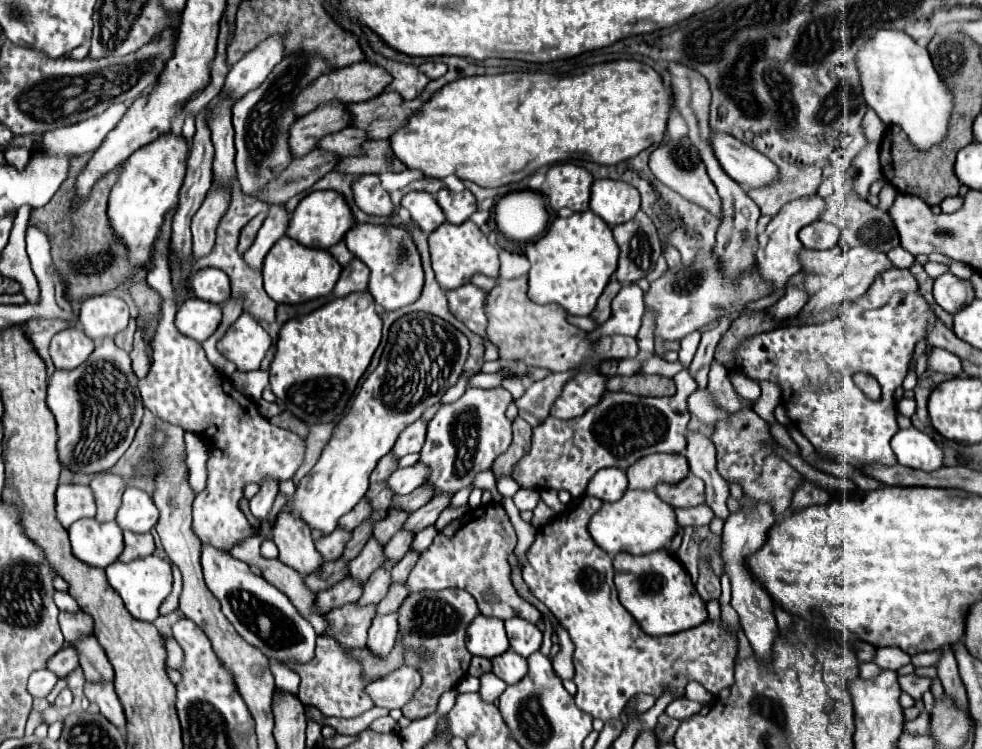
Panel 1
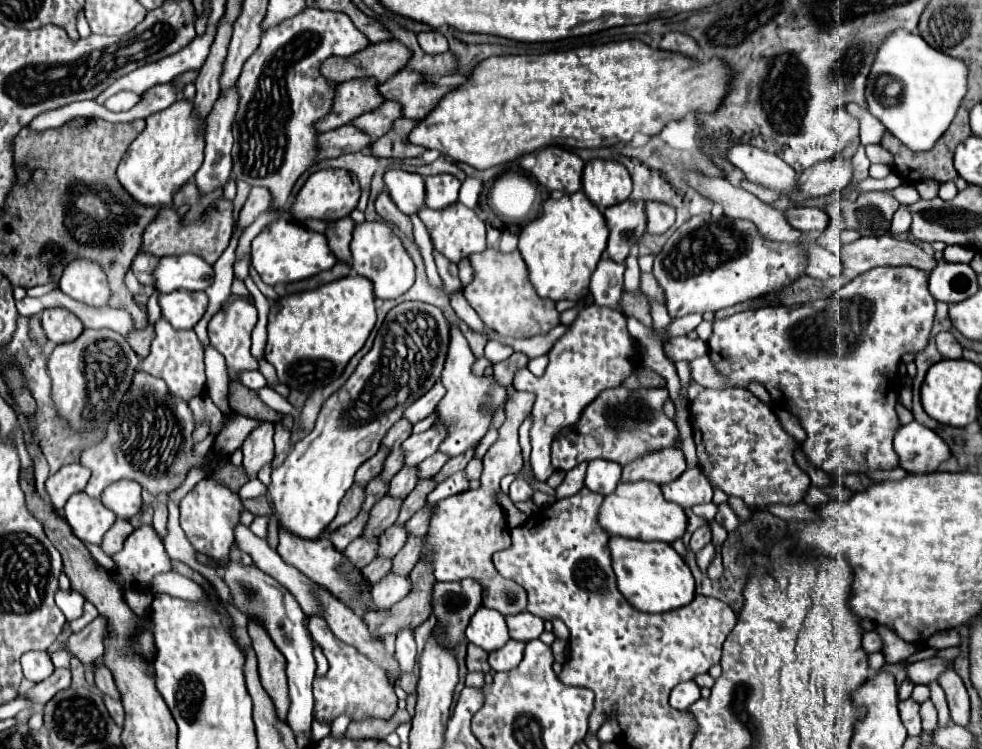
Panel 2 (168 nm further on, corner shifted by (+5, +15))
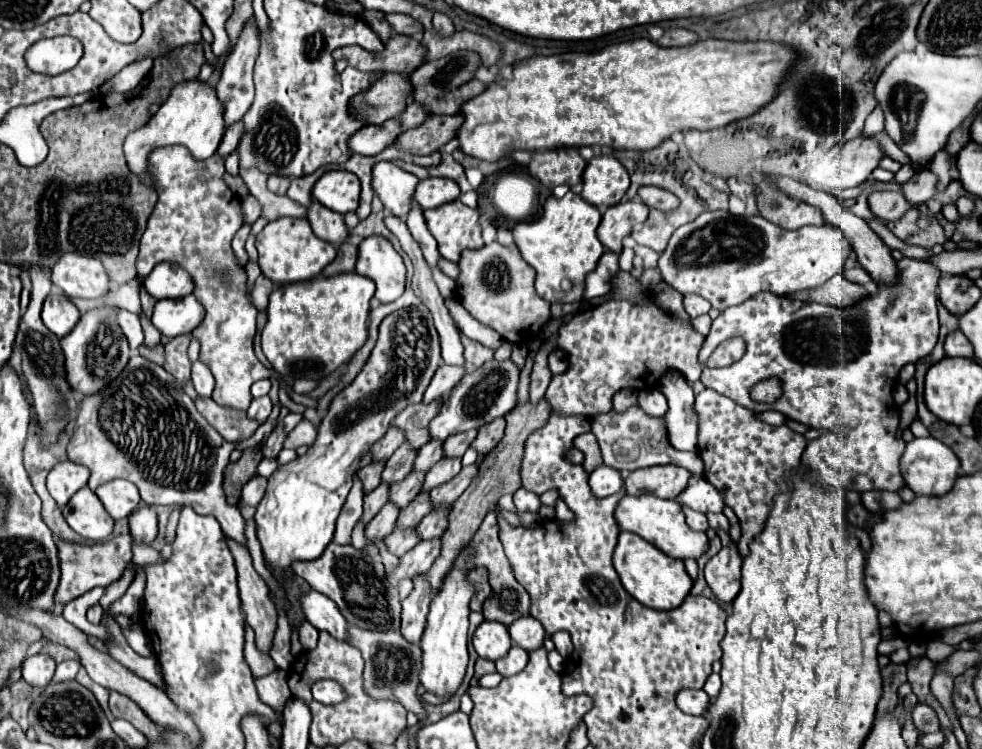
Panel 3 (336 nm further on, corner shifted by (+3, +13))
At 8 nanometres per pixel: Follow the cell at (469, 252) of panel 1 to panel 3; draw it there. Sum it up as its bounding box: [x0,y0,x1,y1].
[424,199,484,263]

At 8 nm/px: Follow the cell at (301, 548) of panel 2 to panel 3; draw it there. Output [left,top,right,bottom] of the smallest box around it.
[292,543,400,631]

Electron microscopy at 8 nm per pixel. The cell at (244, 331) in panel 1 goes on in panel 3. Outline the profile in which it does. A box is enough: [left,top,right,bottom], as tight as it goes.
[136,145,270,411]

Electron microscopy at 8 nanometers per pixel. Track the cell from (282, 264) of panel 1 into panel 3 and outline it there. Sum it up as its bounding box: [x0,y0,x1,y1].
[256,217,336,285]

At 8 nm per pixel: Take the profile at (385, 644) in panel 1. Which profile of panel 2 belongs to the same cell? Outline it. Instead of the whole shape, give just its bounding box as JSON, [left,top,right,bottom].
[370,573,410,611]

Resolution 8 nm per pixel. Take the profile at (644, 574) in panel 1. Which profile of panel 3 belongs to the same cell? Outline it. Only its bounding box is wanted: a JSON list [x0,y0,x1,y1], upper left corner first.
[614,531,692,611]

